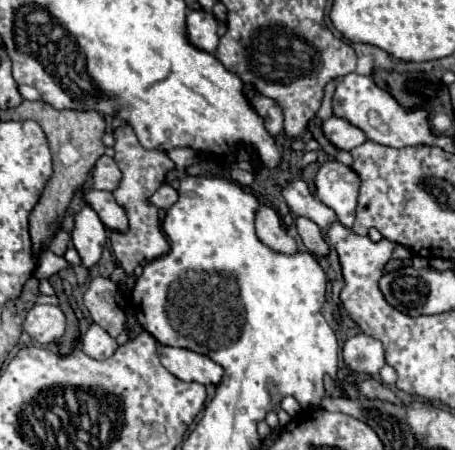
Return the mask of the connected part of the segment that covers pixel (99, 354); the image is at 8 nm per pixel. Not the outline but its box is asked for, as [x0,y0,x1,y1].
[83,324,115,360]

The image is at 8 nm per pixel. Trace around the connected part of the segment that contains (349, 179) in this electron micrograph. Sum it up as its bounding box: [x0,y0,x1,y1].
[315,160,361,226]

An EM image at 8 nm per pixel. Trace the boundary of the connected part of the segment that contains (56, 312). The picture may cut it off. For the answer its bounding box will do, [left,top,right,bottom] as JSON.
[23,304,65,344]

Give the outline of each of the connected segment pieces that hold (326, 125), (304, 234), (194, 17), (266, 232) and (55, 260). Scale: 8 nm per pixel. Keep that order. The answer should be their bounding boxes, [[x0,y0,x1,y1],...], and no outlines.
[[323,116,367,150],[295,218,329,258],[187,10,219,54],[255,206,297,254],[35,250,71,278]]

